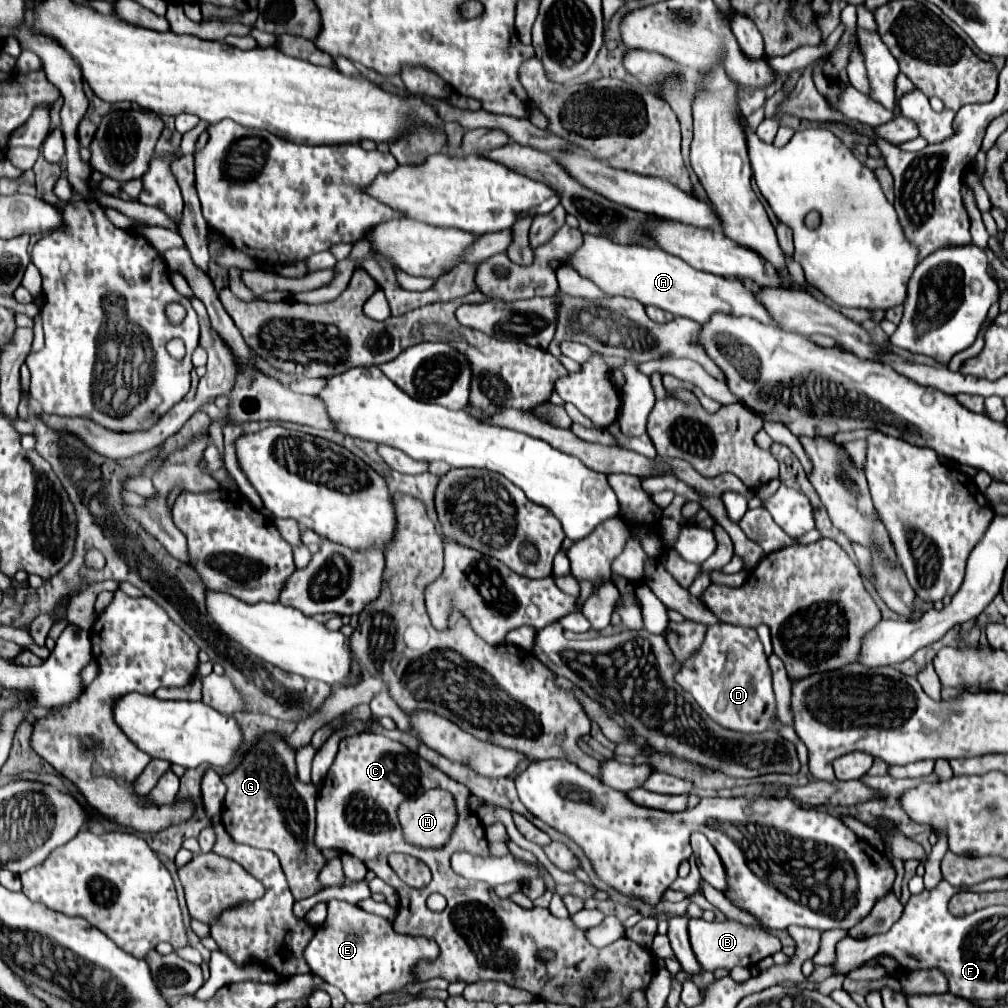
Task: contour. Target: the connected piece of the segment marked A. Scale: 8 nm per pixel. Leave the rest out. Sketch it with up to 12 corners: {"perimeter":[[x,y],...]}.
{"perimeter":[[597,236],[567,262],[607,296],[773,324],[739,280]]}

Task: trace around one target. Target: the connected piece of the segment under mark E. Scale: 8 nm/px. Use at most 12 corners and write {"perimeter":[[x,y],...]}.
{"perimeter":[[329,900],[303,950],[353,1004],[413,980],[433,940]]}

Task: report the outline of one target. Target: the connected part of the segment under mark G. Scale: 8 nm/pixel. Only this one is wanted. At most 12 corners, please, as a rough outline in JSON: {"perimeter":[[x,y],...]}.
{"perimeter":[[265,736],[233,774],[221,818],[275,852],[295,900],[321,888],[317,788]]}

